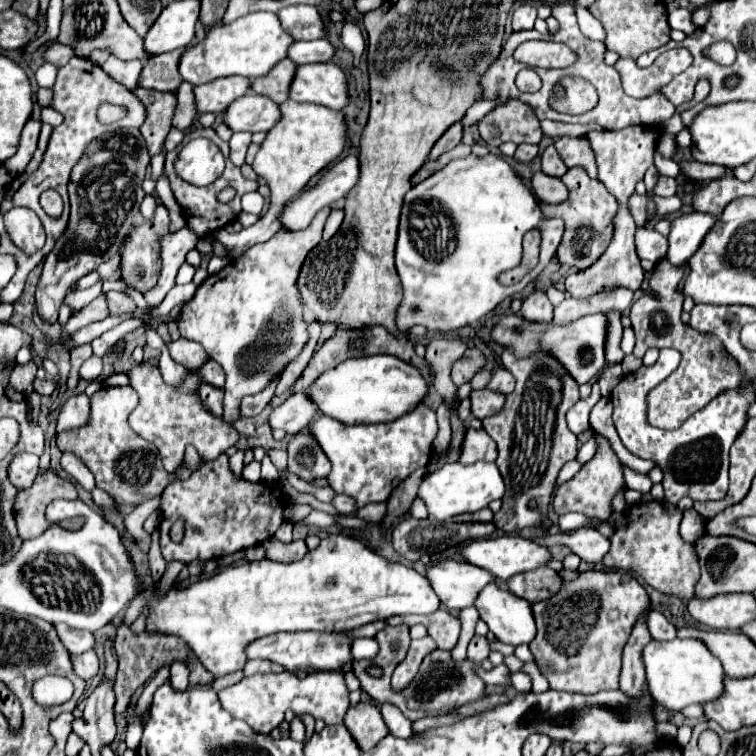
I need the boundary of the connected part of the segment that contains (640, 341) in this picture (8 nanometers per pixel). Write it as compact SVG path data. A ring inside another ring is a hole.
M660 260L652 272L650 288L658 296L658 308L646 302L634 302L630 308L632 330L636 334L634 356L642 358L648 348L674 348L682 354L682 362L668 380L653 388L647 396L647 419L652 426L662 430L680 428L694 412L704 408L718 394L734 388L734 378L740 378L740 366L726 352L722 342L712 334L702 334L680 320L684 296L680 294L680 280L684 278L682 266L668 266Z

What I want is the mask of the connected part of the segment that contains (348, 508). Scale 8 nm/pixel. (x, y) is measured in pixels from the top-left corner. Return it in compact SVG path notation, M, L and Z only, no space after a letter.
M336 494L330 504L336 508L338 514L344 514L344 516L356 512L356 508L352 506L352 498L348 498L348 496L344 496L344 494Z

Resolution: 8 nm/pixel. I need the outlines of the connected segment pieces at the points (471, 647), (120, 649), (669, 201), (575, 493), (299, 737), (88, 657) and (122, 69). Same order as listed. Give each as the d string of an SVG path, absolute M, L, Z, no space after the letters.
M474 636L472 642L468 644L468 660L476 662L476 664L482 664L482 660L488 658L490 654L490 642L484 638L484 636Z
M120 622L118 630L116 630L114 648L118 654L116 692L120 694L120 698L130 696L136 688L144 686L150 680L154 670L160 670L164 664L172 664L174 660L186 660L190 664L190 686L204 686L214 680L214 676L208 674L208 670L204 670L204 666L194 656L194 652L188 648L188 644L182 638L172 636L172 634L152 634L148 630L144 630L142 634L136 634L136 632L132 632L132 628L128 624Z
M654 196L652 198L654 204L656 204L656 216L666 216L666 214L672 214L676 210L680 210L682 202L678 196L672 196L672 198L660 198L660 196Z
M596 436L596 440L598 440L598 454L590 462L586 462L574 478L570 478L562 486L558 486L556 496L554 496L554 512L558 516L562 516L566 512L582 512L582 514L586 514L590 518L598 518L598 520L608 520L610 518L612 498L618 490L624 488L622 464L620 464L618 456L612 452L606 438Z
M294 718L294 720L290 722L290 738L296 740L296 742L304 742L304 738L306 738L306 728L304 728L302 720Z
M88 650L88 652L84 652L84 654L72 656L74 674L80 676L82 680L90 680L90 678L98 672L98 666L100 666L100 662L98 662L94 650Z
M108 58L102 66L100 66L112 80L120 82L122 86L126 86L128 90L136 88L136 78L140 76L142 70L142 62L140 60L132 60L132 62L120 62L116 58Z

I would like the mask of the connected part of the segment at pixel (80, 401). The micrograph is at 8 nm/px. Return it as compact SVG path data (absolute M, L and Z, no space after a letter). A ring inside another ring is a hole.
M86 394L68 398L60 410L56 432L72 430L74 426L84 426L84 422L88 420L88 406L90 406L90 398Z

